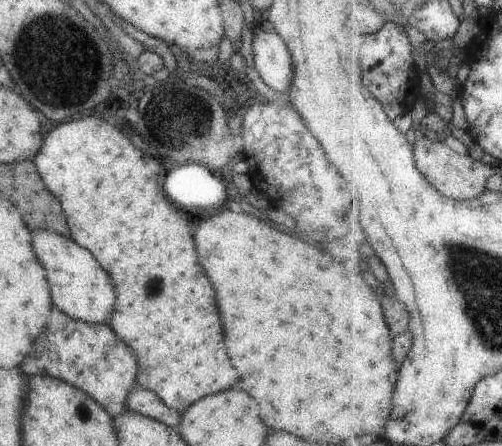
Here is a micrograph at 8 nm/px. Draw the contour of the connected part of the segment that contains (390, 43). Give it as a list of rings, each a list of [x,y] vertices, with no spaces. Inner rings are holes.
[[[391,20],[379,32],[368,34],[362,40],[360,58],[364,84],[384,105],[391,120],[397,120],[411,112],[423,93],[423,88],[419,86],[422,72],[415,62],[415,46],[405,28]]]

